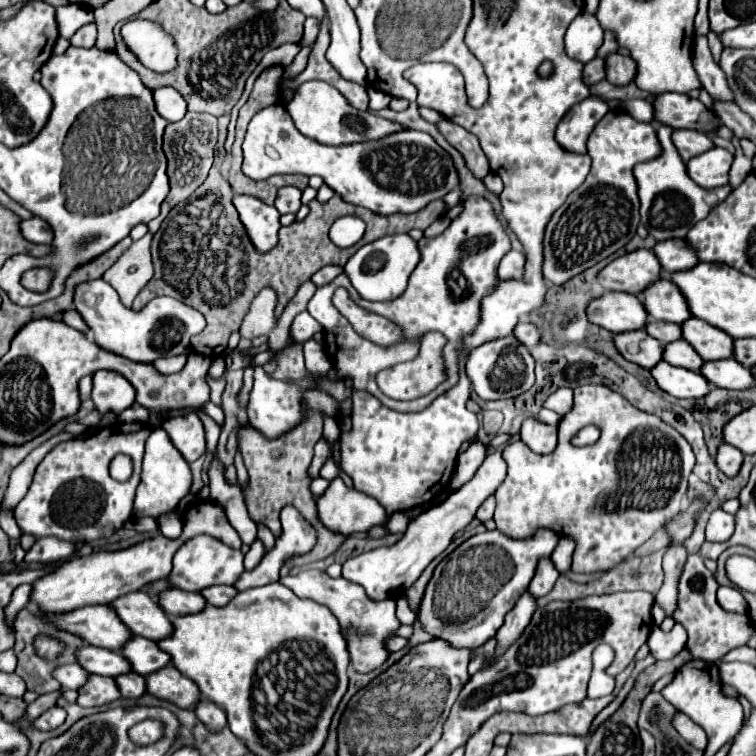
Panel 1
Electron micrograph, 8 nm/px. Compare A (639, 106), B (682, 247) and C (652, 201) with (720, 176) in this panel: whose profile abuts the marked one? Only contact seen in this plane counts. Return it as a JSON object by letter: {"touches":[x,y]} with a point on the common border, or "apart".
{"A":"apart","B":"apart","C":{"touches":[700,185]}}

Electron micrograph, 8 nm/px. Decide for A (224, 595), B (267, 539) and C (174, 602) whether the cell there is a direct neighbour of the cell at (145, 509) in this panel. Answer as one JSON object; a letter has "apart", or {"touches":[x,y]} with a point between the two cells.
{"A":"apart","B":"apart","C":"apart"}

